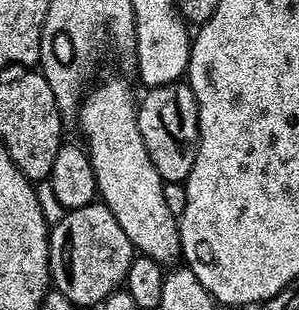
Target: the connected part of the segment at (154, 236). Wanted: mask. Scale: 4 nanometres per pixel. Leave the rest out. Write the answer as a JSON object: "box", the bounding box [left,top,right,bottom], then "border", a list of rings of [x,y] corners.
{"box":[77,78,181,264],"border":[[[107,78],[100,86],[95,86],[92,90],[90,87],[84,93],[83,101],[79,104],[77,123],[79,122],[80,132],[87,137],[85,149],[91,157],[95,173],[95,189],[103,205],[109,208],[109,212],[113,212],[113,216],[117,216],[117,224],[121,224],[125,236],[129,236],[132,246],[140,255],[160,264],[171,264],[181,254],[179,223],[177,215],[169,212],[169,207],[165,205],[164,181],[157,172],[157,168],[153,168],[153,160],[149,160],[149,152],[145,152],[145,140],[141,140],[141,132],[137,124],[138,115],[137,94],[131,91],[130,84],[123,78]]]}

